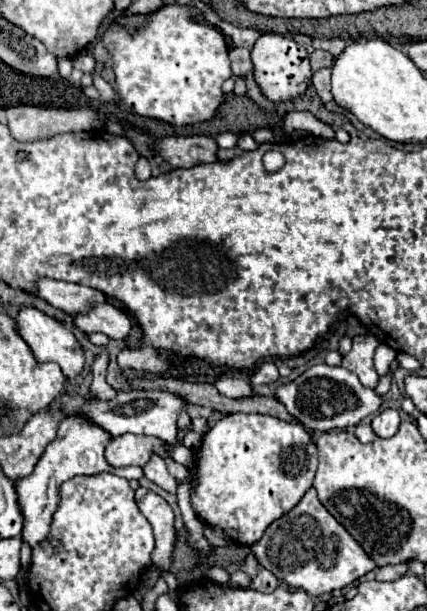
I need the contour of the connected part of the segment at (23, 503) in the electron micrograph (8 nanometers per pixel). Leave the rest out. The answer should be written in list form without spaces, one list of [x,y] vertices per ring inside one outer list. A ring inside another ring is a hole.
[[[80,416],[64,418],[58,426],[58,436],[52,440],[42,458],[38,460],[34,472],[26,478],[16,480],[16,494],[18,494],[18,506],[24,516],[24,530],[22,530],[22,540],[34,548],[40,542],[44,542],[50,534],[50,522],[54,518],[54,510],[58,510],[60,502],[60,486],[62,482],[74,478],[74,476],[92,476],[92,474],[102,474],[102,472],[112,472],[116,476],[122,476],[126,480],[139,480],[144,476],[143,470],[138,466],[114,468],[106,462],[104,458],[104,444],[110,442],[110,434],[104,432],[102,428],[86,422]]]

